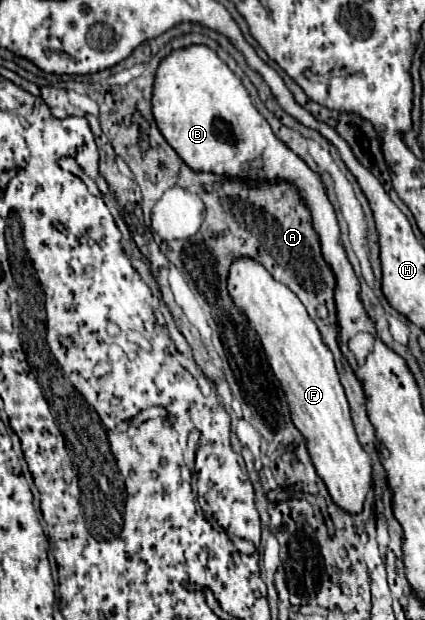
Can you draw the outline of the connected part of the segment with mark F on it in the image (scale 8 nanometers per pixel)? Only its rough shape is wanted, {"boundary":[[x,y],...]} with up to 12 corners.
{"boundary":[[251,259],[227,287],[341,509],[371,461],[299,297]]}

